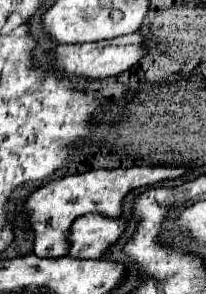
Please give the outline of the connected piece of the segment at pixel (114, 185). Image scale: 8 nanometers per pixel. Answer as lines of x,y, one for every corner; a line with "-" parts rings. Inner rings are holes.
115,168
115,170
89,170
83,174
69,174
59,180
51,180
39,188
35,188
25,200
25,212
29,216
31,228
35,232
35,254
37,256
65,256
67,246
67,230
71,222
89,212
103,214
109,218
117,218
121,214
123,196
127,196
133,188
153,186
167,178
177,178
185,170
183,168

